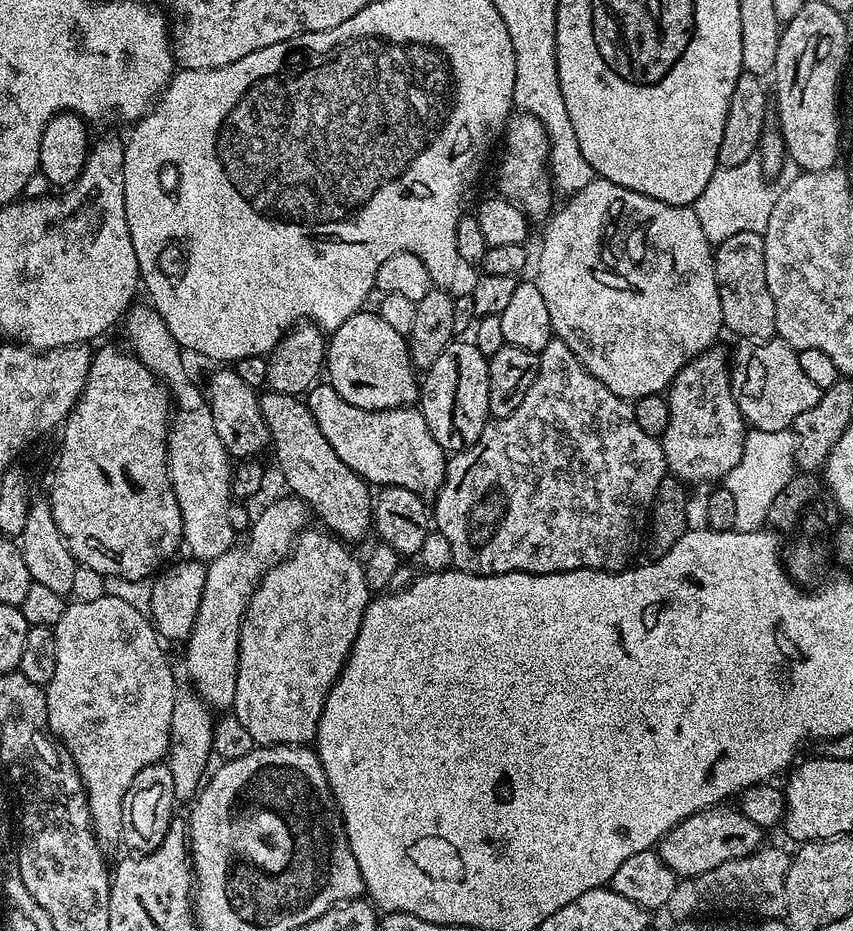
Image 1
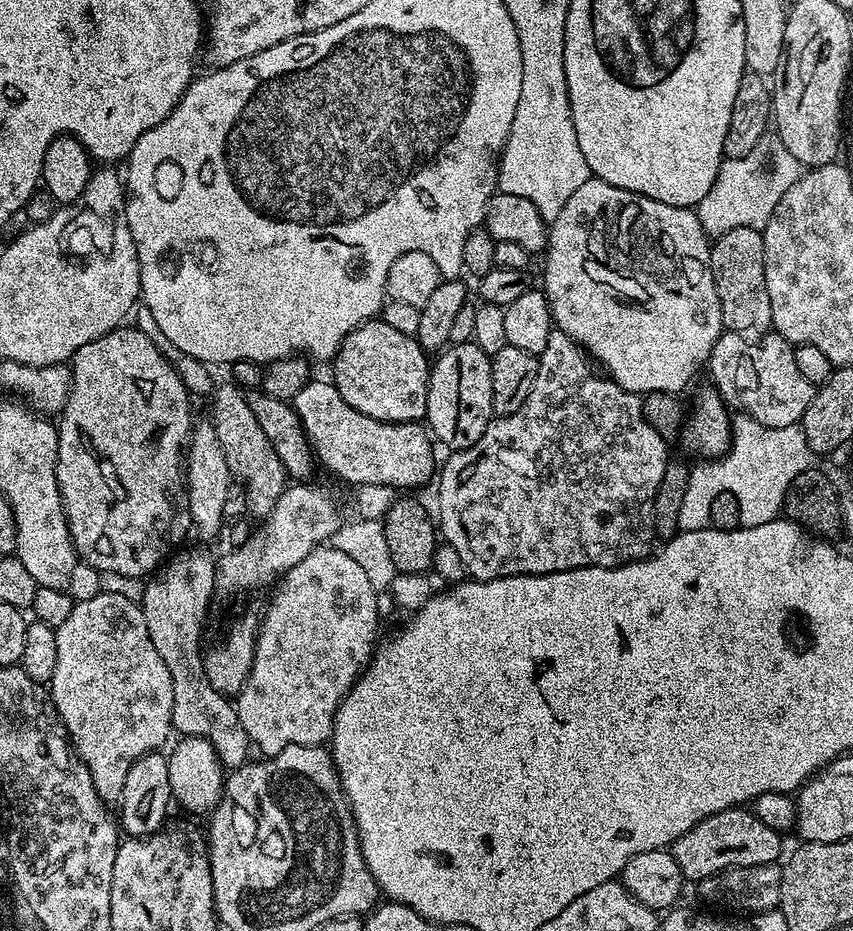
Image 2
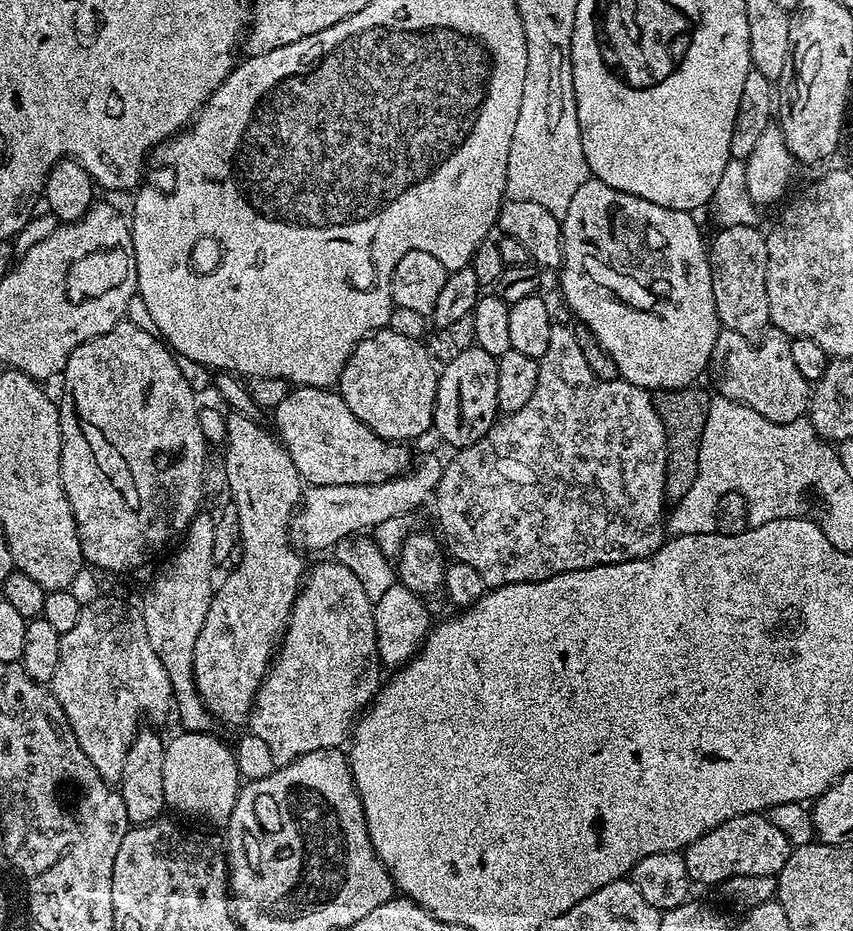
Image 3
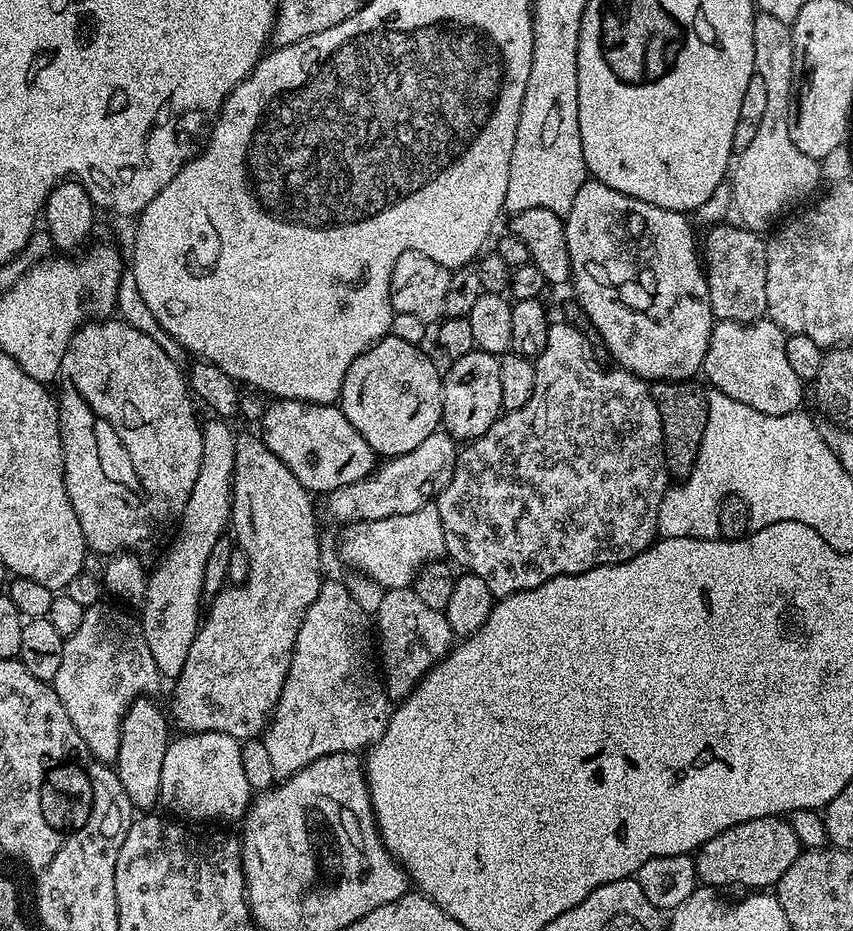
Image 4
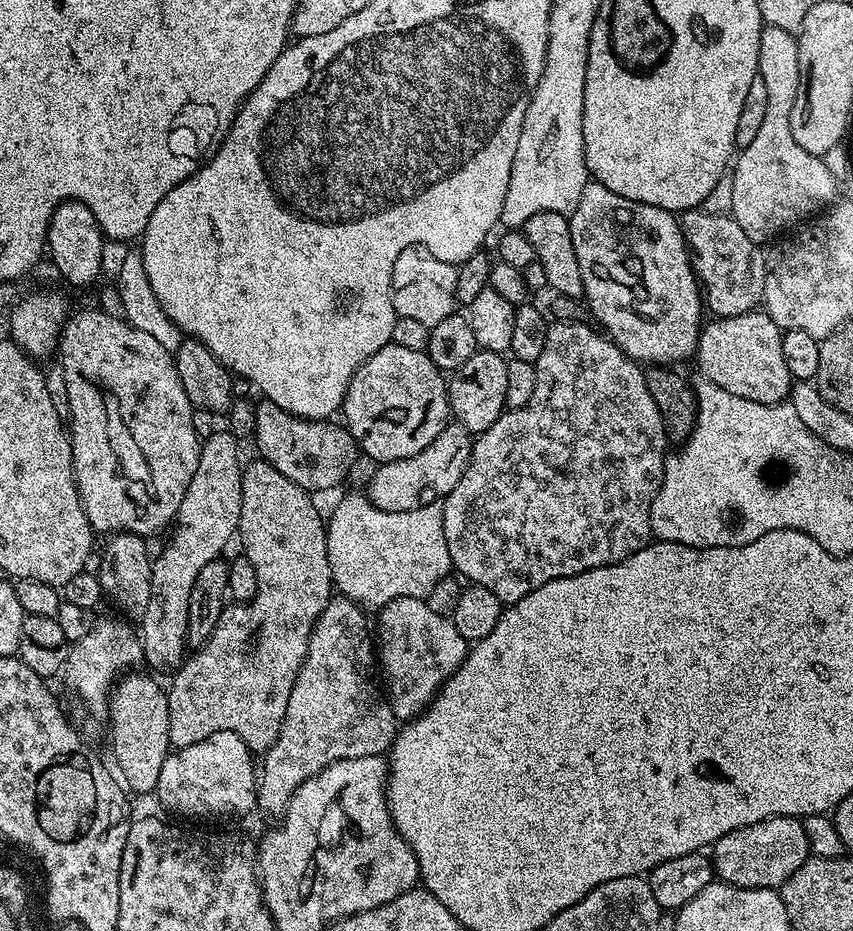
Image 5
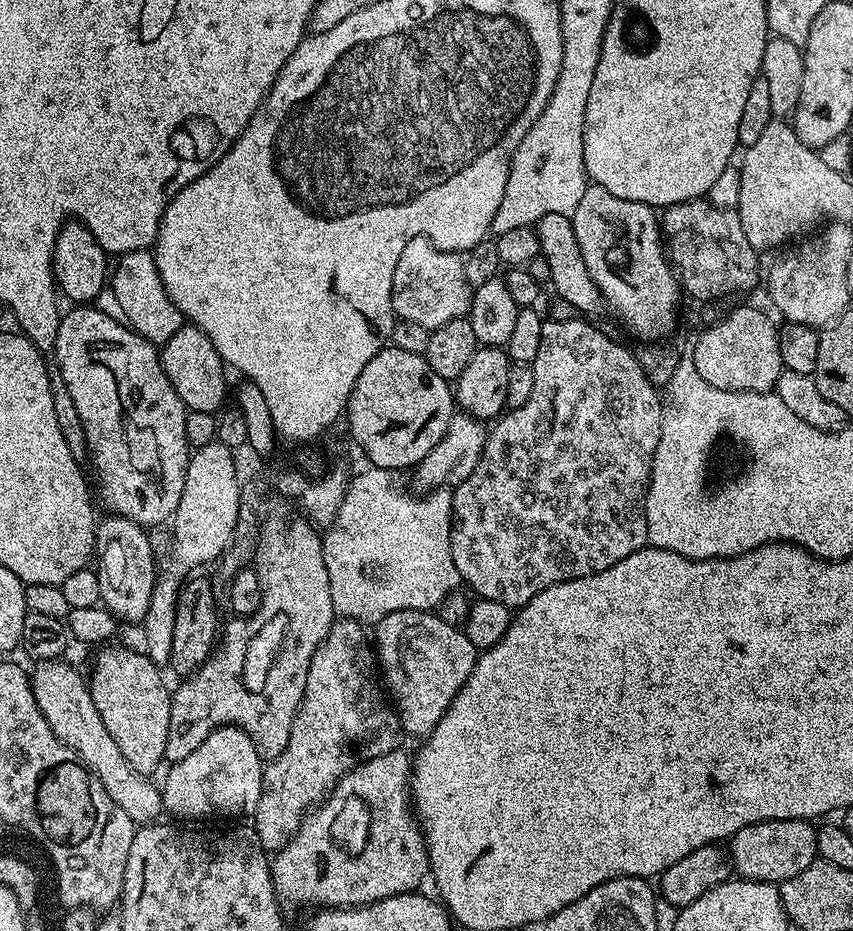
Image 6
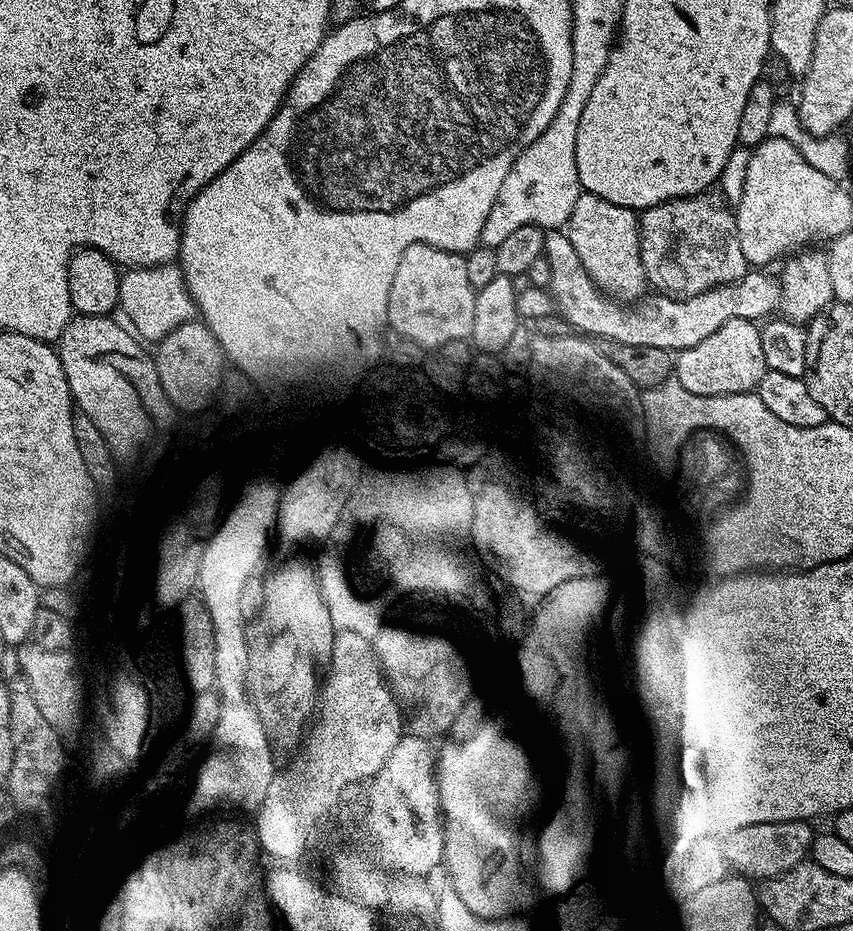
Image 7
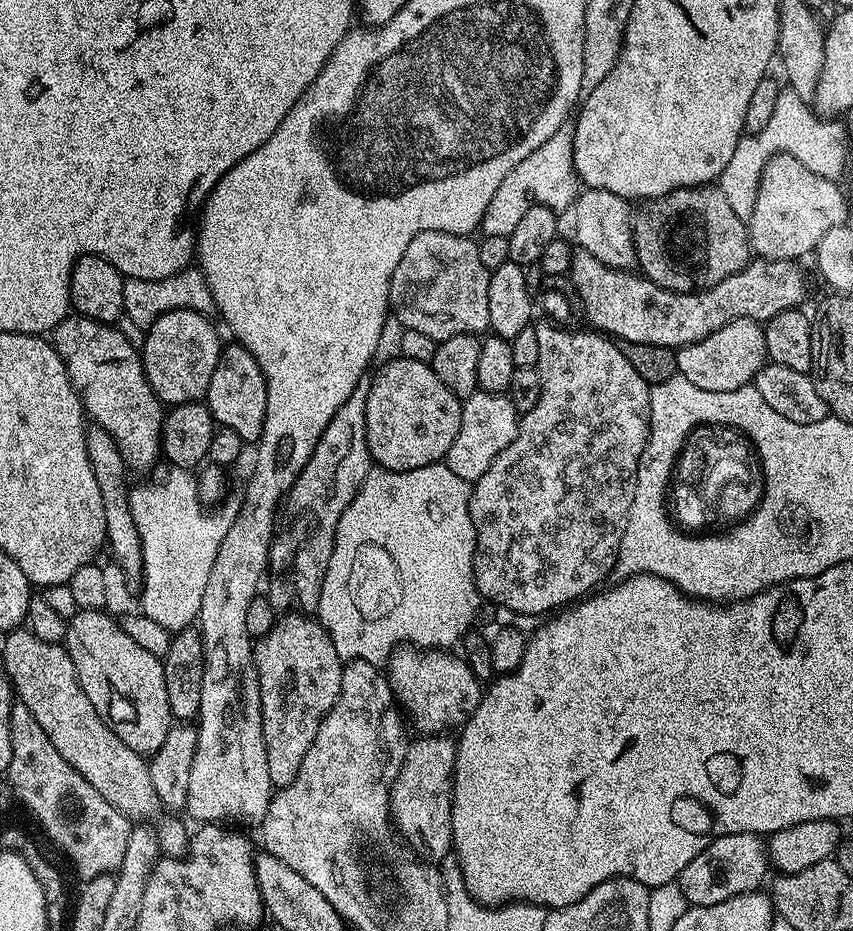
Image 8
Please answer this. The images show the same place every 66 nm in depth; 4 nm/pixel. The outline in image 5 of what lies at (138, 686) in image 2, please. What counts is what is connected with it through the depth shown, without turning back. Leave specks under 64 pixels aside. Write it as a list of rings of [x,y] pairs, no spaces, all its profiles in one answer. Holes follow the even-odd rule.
[[[97,619],[86,636],[69,647],[62,669],[62,680],[76,691],[77,698],[96,716],[103,717],[107,713],[117,681],[129,670],[139,669],[136,667],[145,663],[141,633],[135,627],[132,629],[127,619],[119,619]]]

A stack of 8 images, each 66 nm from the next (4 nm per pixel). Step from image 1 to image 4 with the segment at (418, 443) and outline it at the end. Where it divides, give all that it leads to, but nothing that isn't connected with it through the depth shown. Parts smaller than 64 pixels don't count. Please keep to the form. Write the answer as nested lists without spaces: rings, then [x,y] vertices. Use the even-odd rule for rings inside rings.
[[[273,399],[266,414],[258,422],[258,428],[258,435],[264,441],[264,445],[274,450],[274,454],[278,454],[278,458],[286,462],[290,474],[294,474],[294,478],[302,482],[304,489],[313,494],[331,494],[334,490],[358,482],[371,476],[378,464],[378,457],[366,442],[366,438],[362,438],[362,434],[358,434],[358,430],[350,426],[346,414],[342,414],[342,410],[336,404],[307,404],[301,400]]]

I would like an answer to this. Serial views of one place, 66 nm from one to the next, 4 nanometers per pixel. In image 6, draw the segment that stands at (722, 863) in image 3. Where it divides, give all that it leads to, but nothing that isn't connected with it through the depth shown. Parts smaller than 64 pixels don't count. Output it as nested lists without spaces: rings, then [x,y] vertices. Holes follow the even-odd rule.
[[[763,820],[738,830],[730,838],[730,864],[742,880],[779,885],[817,863],[816,828],[807,820]]]

